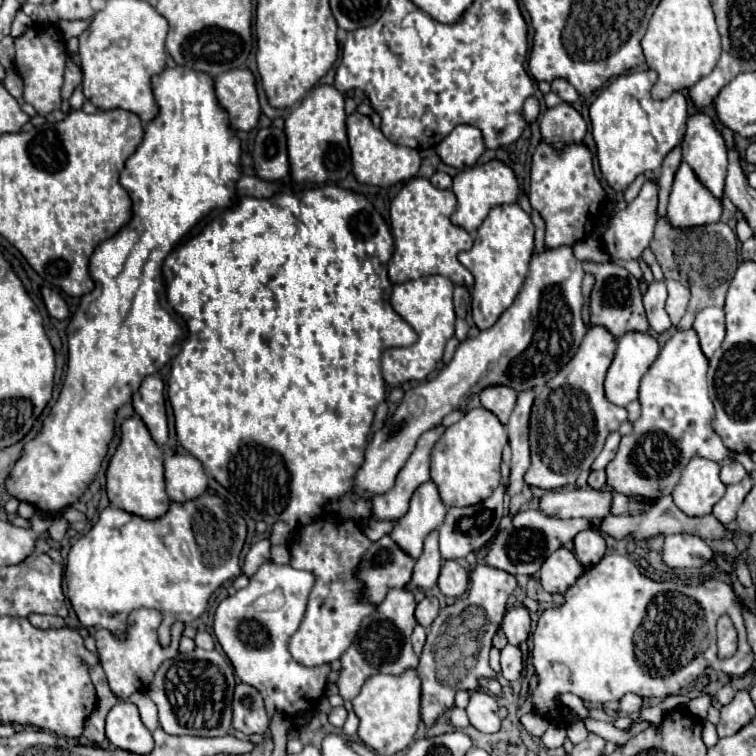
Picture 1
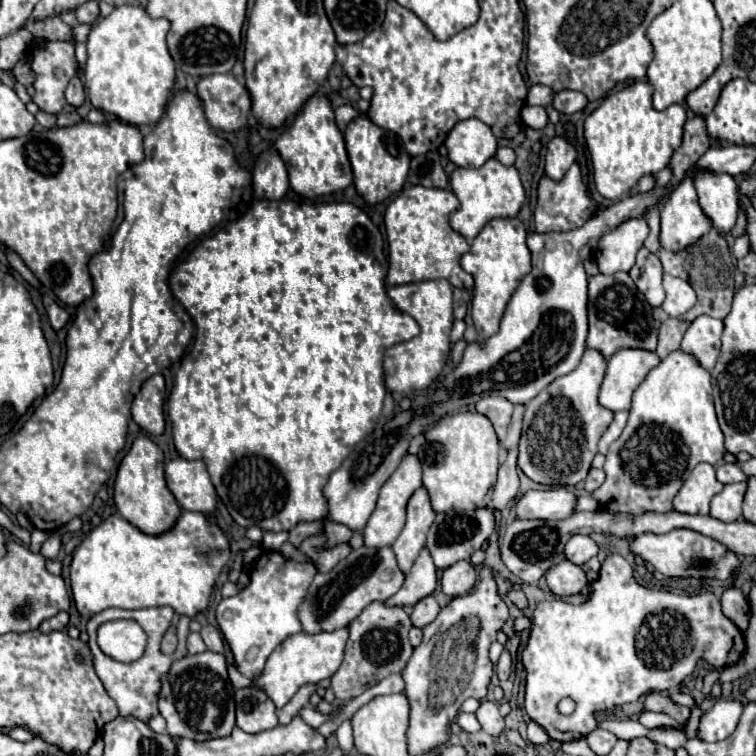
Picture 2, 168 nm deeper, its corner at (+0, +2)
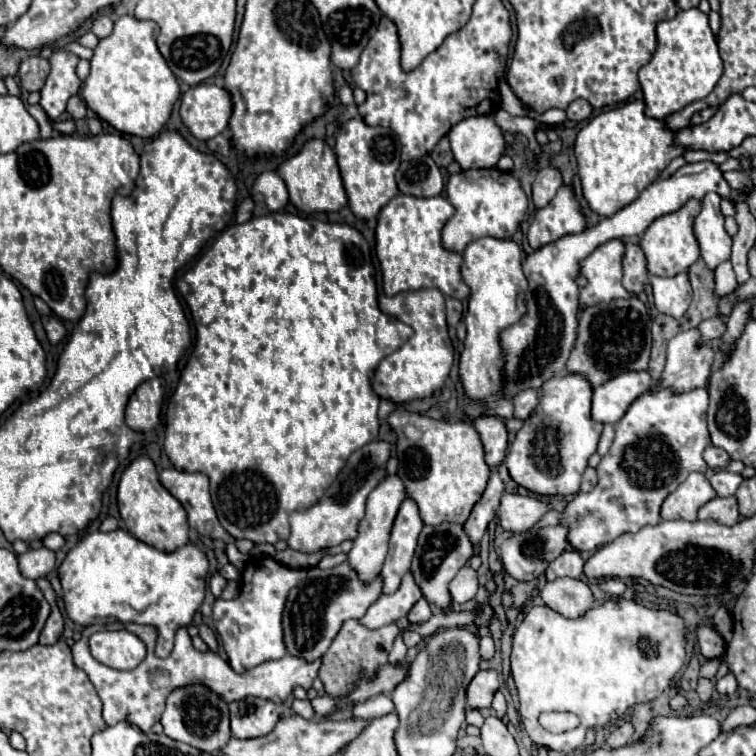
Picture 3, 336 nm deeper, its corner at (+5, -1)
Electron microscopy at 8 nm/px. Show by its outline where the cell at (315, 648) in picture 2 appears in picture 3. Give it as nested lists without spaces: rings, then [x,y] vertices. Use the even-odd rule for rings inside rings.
[[[107,623],[107,625],[89,625],[83,629],[81,639],[71,647],[73,651],[73,661],[79,669],[83,669],[91,683],[95,685],[101,701],[103,701],[103,719],[107,725],[115,725],[119,721],[129,721],[133,725],[137,725],[143,733],[149,733],[153,723],[157,723],[161,719],[161,713],[165,709],[165,699],[167,695],[177,689],[177,687],[187,687],[187,685],[205,685],[209,687],[213,693],[217,693],[225,703],[231,701],[239,701],[245,697],[261,697],[261,699],[271,699],[273,703],[283,703],[287,695],[291,695],[293,687],[301,685],[305,689],[311,687],[313,679],[317,677],[319,671],[319,663],[303,663],[303,659],[295,659],[293,655],[285,655],[283,659],[277,661],[267,661],[261,663],[249,671],[245,671],[243,675],[235,673],[229,663],[213,653],[213,651],[197,651],[191,643],[191,637],[187,633],[185,627],[181,627],[175,635],[175,647],[173,653],[165,659],[159,659],[155,655],[154,648],[157,639],[157,632],[149,625],[135,625],[135,623]],[[103,629],[127,629],[133,635],[137,635],[145,647],[147,647],[147,657],[131,671],[117,671],[111,669],[103,663],[99,663],[97,659],[93,659],[91,651],[89,651],[89,637],[95,631],[103,631]]]

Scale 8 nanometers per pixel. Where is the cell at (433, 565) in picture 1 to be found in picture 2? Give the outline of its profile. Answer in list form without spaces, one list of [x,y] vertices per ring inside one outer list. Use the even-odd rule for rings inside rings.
[[[424,546],[420,556],[416,558],[412,570],[406,574],[406,580],[402,588],[386,600],[388,606],[406,606],[406,604],[416,604],[424,596],[432,594],[436,590],[438,576],[436,576],[436,566],[432,562],[432,556],[428,548]]]

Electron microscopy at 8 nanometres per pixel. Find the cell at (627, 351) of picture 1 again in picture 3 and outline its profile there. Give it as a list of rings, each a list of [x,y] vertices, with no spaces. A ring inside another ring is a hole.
[[[625,371],[615,379],[593,389],[591,417],[597,423],[617,423],[629,405],[651,387],[653,379],[647,371]]]

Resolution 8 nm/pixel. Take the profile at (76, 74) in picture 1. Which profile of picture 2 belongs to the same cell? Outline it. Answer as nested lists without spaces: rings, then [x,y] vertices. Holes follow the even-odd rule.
[[[74,76],[66,86],[66,100],[72,106],[80,106],[84,102],[84,86],[78,76]]]

